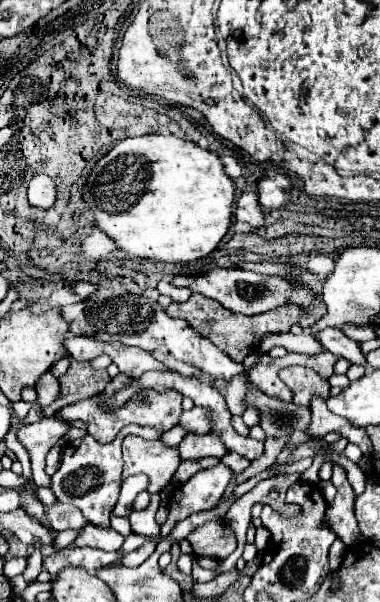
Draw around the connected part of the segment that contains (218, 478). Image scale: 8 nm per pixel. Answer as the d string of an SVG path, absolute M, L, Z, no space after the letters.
M218 464L214 468L200 470L186 484L178 486L170 500L168 520L160 526L162 528L160 536L162 538L168 536L178 520L184 520L194 512L214 508L220 502L230 478L232 478L232 470L224 464Z

